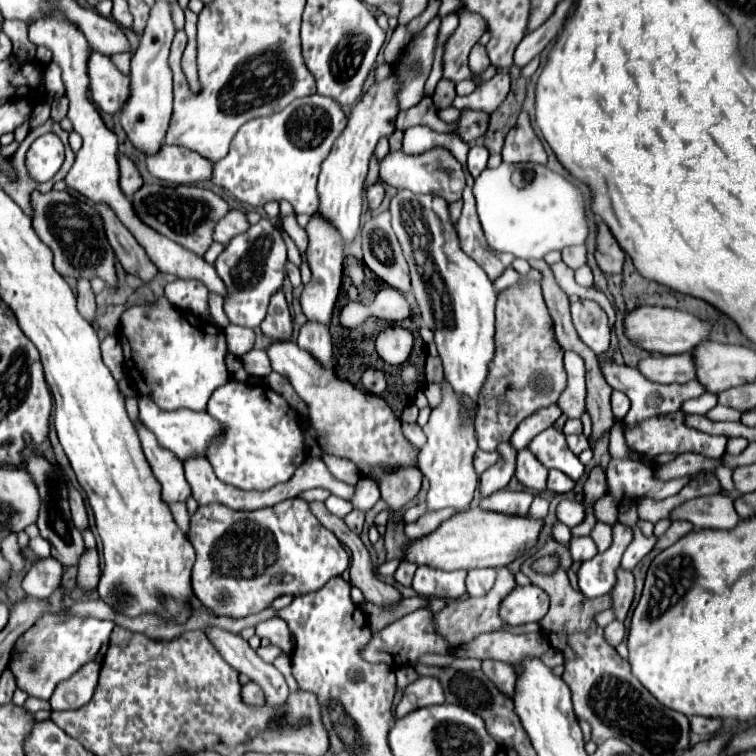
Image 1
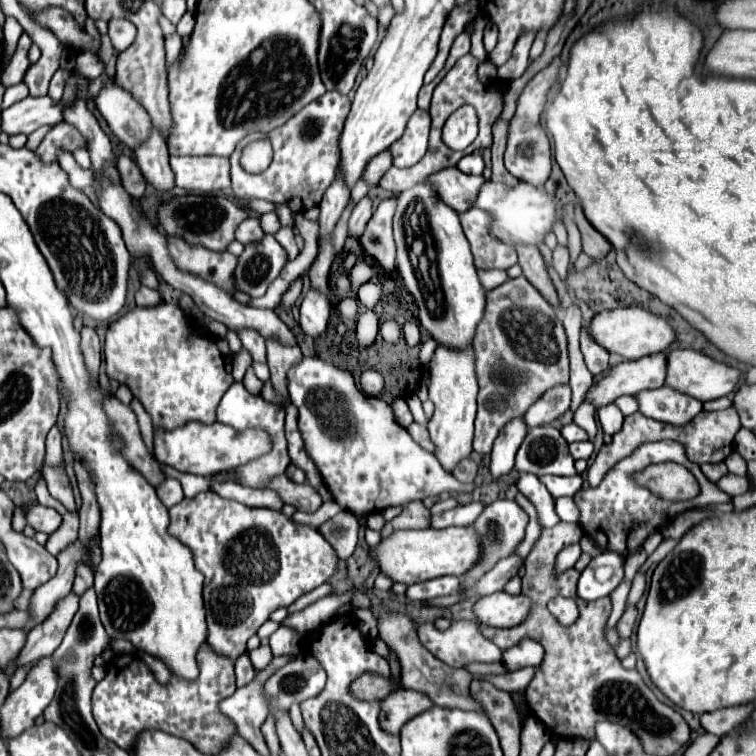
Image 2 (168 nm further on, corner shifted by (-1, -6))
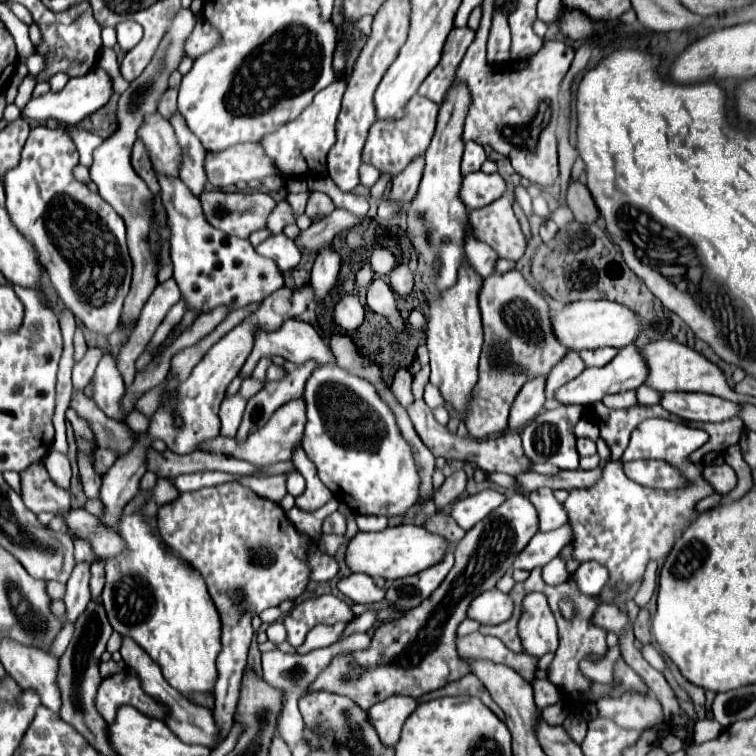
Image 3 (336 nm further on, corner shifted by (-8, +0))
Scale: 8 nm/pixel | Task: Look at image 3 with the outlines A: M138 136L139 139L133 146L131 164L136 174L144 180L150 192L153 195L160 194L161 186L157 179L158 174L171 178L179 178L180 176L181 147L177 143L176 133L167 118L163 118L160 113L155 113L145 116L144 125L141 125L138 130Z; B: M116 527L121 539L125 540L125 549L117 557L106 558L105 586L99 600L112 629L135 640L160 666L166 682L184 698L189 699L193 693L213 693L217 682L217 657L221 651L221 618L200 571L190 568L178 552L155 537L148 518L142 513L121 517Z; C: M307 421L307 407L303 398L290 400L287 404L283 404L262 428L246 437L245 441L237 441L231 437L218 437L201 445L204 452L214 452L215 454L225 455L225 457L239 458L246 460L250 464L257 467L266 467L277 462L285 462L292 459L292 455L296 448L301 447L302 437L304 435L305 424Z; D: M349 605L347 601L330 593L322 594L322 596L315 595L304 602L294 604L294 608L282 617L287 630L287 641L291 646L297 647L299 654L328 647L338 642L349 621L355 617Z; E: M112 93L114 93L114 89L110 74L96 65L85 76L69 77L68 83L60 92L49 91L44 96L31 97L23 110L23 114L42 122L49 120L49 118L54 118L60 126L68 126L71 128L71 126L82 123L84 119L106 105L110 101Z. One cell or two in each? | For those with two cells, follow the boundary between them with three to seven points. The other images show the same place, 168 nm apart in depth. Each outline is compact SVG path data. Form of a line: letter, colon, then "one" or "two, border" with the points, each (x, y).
A: two, border (139, 139), (143, 142), (148, 158), (157, 174)
B: one
C: one
D: two, border (348, 622), (340, 621), (332, 624), (318, 624), (305, 636), (303, 642), (297, 647)
E: one

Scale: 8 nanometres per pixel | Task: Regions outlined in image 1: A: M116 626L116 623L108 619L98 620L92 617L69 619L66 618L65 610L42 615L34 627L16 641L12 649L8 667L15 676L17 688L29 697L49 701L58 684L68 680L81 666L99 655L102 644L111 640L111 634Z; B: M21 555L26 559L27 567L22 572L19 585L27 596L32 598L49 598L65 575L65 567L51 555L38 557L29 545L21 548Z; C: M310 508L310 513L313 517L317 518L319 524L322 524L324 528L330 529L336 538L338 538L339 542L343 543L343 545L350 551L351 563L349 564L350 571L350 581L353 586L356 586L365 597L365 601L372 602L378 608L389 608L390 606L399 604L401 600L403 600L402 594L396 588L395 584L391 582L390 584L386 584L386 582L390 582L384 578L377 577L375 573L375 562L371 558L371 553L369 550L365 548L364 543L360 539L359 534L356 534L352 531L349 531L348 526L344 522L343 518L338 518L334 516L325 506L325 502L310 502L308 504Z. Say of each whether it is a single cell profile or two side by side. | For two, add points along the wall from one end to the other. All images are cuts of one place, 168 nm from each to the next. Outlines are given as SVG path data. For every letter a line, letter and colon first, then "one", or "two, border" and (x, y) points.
A: one
B: one
C: one

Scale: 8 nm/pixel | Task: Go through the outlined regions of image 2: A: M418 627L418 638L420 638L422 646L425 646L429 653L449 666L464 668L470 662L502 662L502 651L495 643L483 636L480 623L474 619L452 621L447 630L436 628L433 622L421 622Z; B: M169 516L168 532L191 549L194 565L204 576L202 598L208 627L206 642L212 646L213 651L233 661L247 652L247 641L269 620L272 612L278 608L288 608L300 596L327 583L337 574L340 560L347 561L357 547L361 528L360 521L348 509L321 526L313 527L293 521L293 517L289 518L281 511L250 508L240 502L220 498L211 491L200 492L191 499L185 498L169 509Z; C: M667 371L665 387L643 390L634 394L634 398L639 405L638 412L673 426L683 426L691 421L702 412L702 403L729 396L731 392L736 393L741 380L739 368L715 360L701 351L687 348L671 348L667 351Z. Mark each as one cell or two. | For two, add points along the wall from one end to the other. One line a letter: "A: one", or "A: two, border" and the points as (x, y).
A: one
B: two, border (318, 527), (318, 531), (336, 552), (339, 561)
C: two, border (665, 387), (668, 385), (679, 389), (702, 402)

